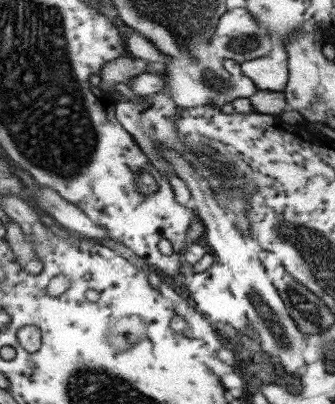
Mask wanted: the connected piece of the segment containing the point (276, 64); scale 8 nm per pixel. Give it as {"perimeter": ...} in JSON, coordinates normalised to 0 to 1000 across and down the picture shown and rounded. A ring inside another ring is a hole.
{"perimeter":[[[824,109],[794,139],[719,153],[719,178],[740,188],[776,225],[836,228],[863,196],[857,126]]]}

